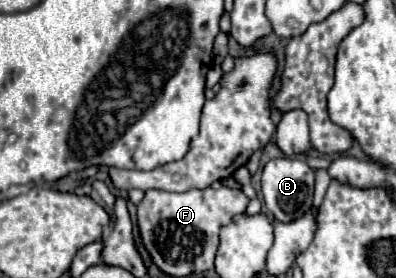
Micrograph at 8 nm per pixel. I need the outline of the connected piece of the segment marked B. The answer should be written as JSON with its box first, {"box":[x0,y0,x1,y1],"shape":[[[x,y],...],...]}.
{"box":[262,158,314,222],"shape":[[[274,158],[262,170],[262,194],[268,210],[280,222],[290,222],[302,216],[312,206],[314,170],[300,158]]]}

